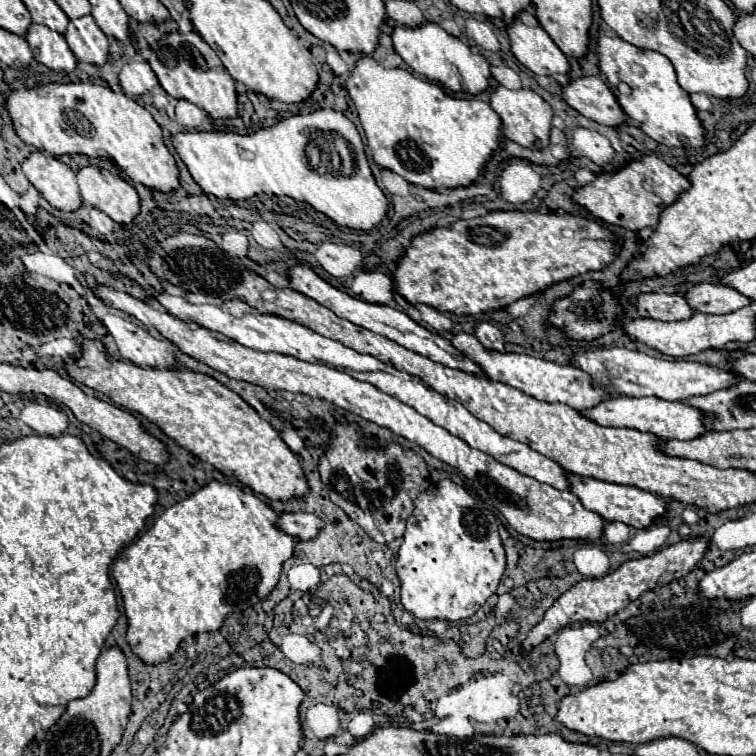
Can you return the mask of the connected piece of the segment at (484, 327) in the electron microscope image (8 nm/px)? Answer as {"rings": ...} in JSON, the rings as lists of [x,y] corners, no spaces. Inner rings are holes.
{"rings":[[[480,323],[476,327],[476,333],[478,341],[486,347],[486,349],[494,349],[494,351],[504,351],[504,335],[502,331],[492,325],[492,323]]]}

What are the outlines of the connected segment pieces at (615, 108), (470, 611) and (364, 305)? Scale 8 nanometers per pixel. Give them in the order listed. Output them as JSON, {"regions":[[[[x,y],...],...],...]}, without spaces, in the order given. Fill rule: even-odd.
{"regions":[[[[578,77],[562,87],[564,101],[580,115],[602,125],[624,123],[624,111],[602,77]]],[[[442,479],[434,487],[420,493],[414,501],[414,511],[406,521],[404,543],[398,549],[396,571],[400,577],[400,601],[406,611],[418,619],[450,619],[460,621],[472,617],[490,595],[498,589],[498,583],[506,569],[506,555],[498,535],[498,523],[486,505],[474,499],[464,487],[450,479]]],[[[294,265],[294,267],[290,267],[290,269],[286,271],[286,277],[288,277],[288,283],[290,283],[290,287],[292,287],[294,291],[298,291],[298,293],[302,293],[302,295],[314,299],[314,301],[318,301],[320,305],[328,307],[328,309],[330,309],[332,313],[336,313],[338,317],[348,319],[350,323],[354,323],[354,325],[358,325],[358,327],[364,327],[364,329],[368,329],[368,331],[374,331],[374,333],[378,333],[378,335],[384,335],[384,337],[388,337],[388,339],[400,343],[402,347],[414,351],[414,353],[420,353],[420,355],[424,355],[424,357],[428,357],[428,359],[432,359],[432,361],[436,361],[436,363],[442,363],[442,365],[446,365],[446,367],[454,367],[454,369],[462,369],[462,371],[470,371],[470,373],[482,375],[482,369],[480,369],[476,363],[472,363],[466,355],[462,355],[460,351],[456,351],[456,349],[450,345],[448,339],[444,339],[442,335],[438,335],[438,333],[434,333],[434,331],[428,331],[428,329],[422,327],[422,325],[418,325],[416,321],[412,321],[412,319],[410,319],[406,313],[402,313],[402,311],[392,309],[392,307],[388,307],[388,305],[376,305],[376,303],[368,303],[368,301],[362,301],[362,299],[358,299],[358,297],[352,297],[352,295],[348,295],[348,293],[344,293],[344,291],[332,287],[332,285],[330,285],[328,281],[324,281],[322,277],[318,277],[308,265]]]]}

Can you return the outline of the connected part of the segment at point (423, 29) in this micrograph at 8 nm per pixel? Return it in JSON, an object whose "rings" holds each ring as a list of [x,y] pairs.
{"rings":[[[420,23],[418,27],[402,27],[396,25],[392,31],[392,41],[394,41],[394,51],[420,75],[438,81],[446,85],[454,93],[482,93],[484,89],[490,87],[490,65],[484,59],[484,55],[474,53],[466,43],[462,43],[458,37],[446,33],[440,25],[436,23]]]}

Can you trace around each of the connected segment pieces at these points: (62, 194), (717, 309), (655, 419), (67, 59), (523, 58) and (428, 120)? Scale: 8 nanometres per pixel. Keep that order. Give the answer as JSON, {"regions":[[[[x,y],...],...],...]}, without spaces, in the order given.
{"regions":[[[[36,149],[24,159],[22,171],[52,207],[74,211],[82,205],[76,173],[58,157]]],[[[698,283],[682,295],[686,297],[688,305],[694,311],[710,313],[710,315],[724,315],[724,313],[732,313],[736,309],[750,305],[748,297],[720,283]]],[[[610,397],[592,409],[584,409],[582,415],[604,427],[630,427],[642,433],[654,433],[662,439],[694,439],[706,433],[702,425],[702,411],[682,401],[664,401],[658,397]]],[[[32,23],[24,37],[26,37],[36,61],[44,63],[52,71],[70,73],[76,67],[76,57],[70,51],[70,47],[66,45],[64,35],[52,31],[44,25]]],[[[514,19],[506,27],[510,39],[510,51],[514,57],[536,75],[568,73],[566,55],[554,45],[550,35],[538,25],[528,27],[520,19]]],[[[364,55],[358,63],[354,73],[346,81],[346,91],[358,111],[358,119],[366,133],[366,141],[374,161],[398,173],[408,183],[428,187],[428,189],[442,189],[442,187],[458,187],[470,185],[476,181],[482,165],[498,147],[500,141],[500,117],[494,109],[480,101],[480,99],[466,99],[466,97],[452,97],[444,93],[444,89],[428,79],[416,77],[406,69],[386,69],[370,55]]]]}

